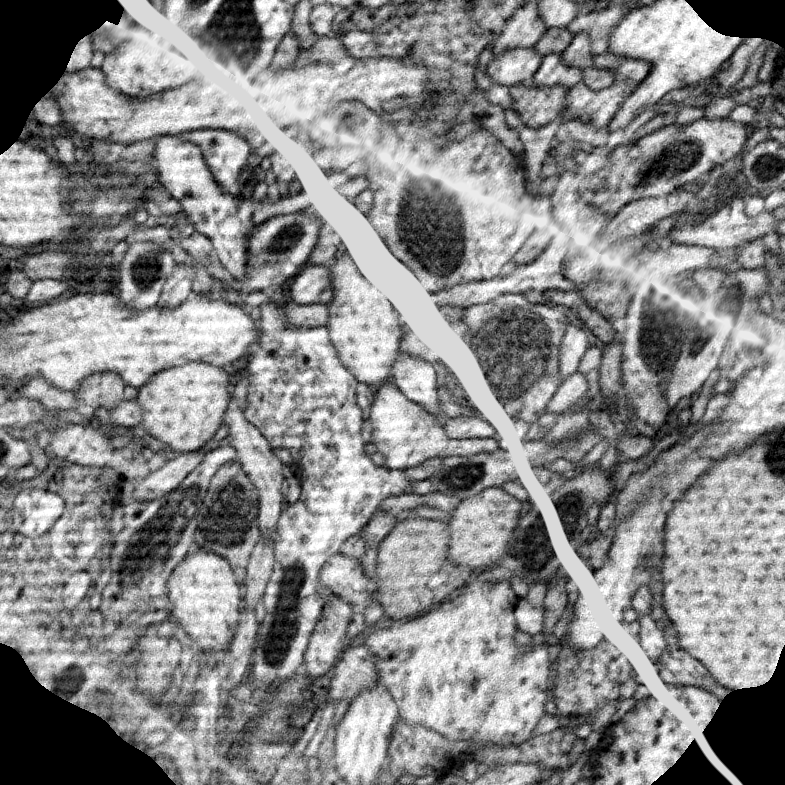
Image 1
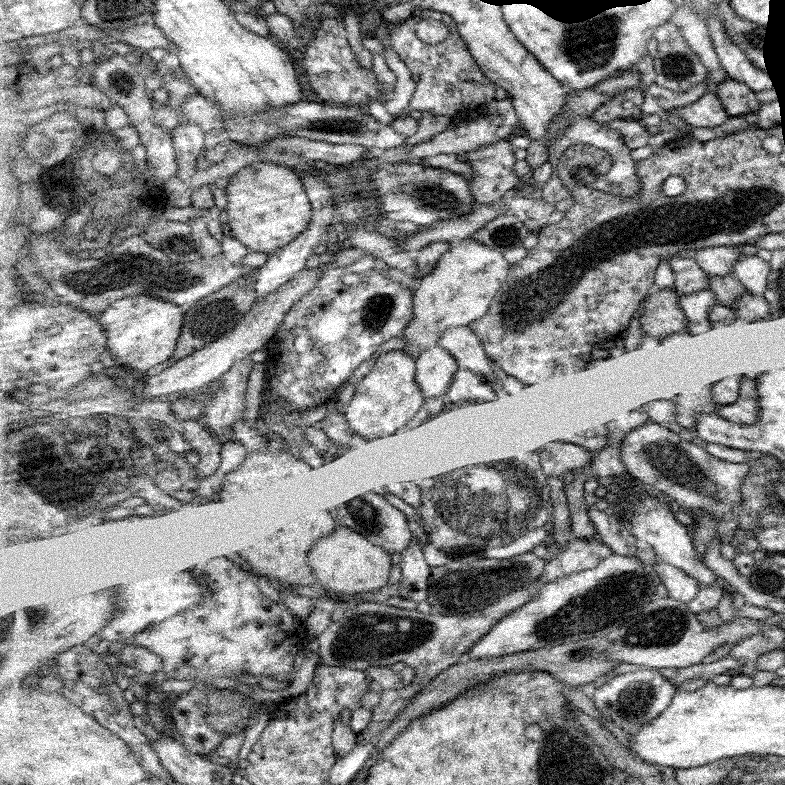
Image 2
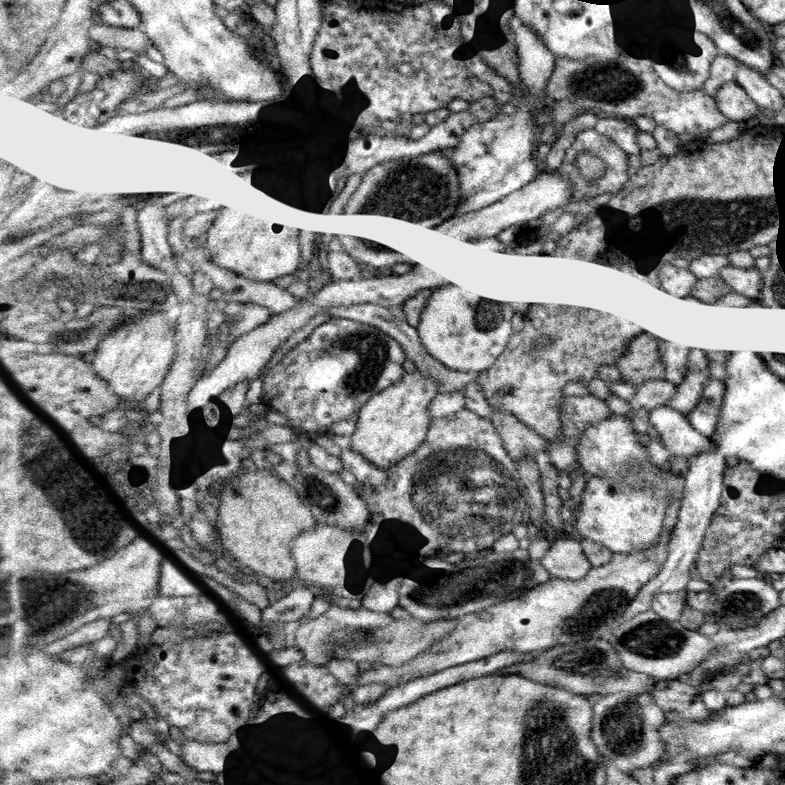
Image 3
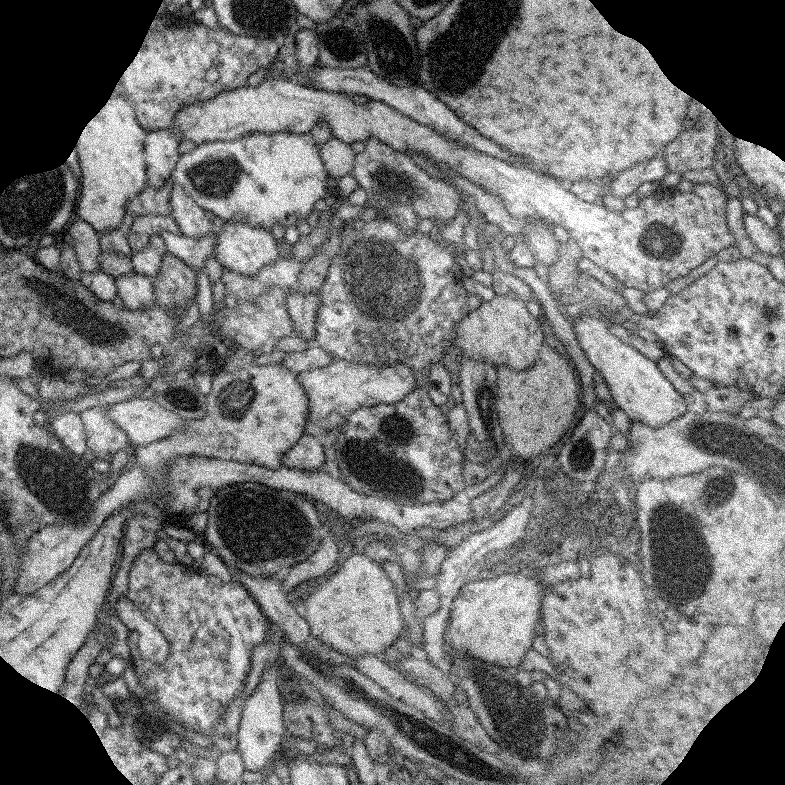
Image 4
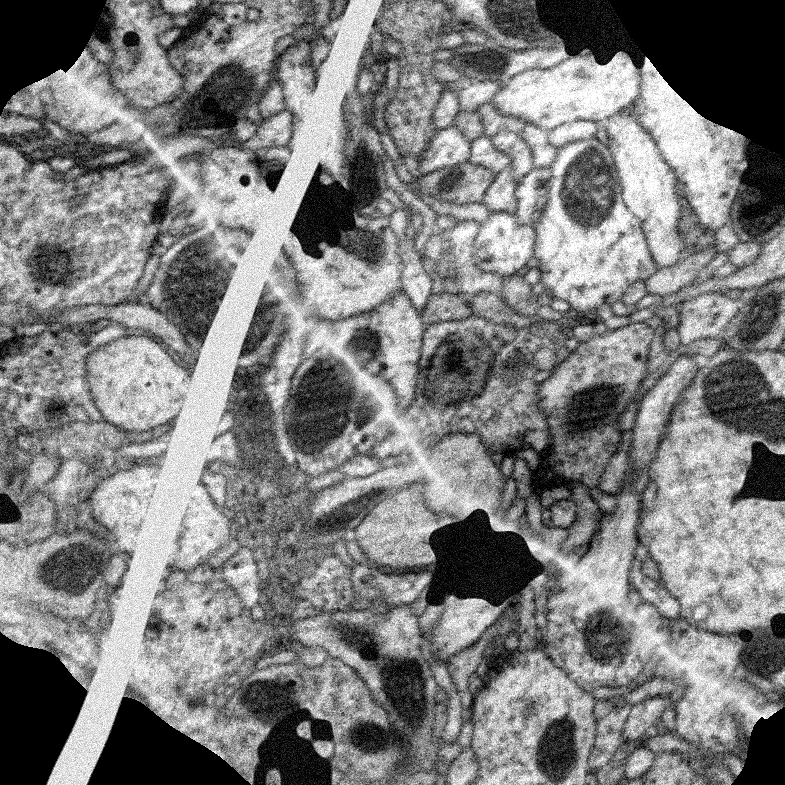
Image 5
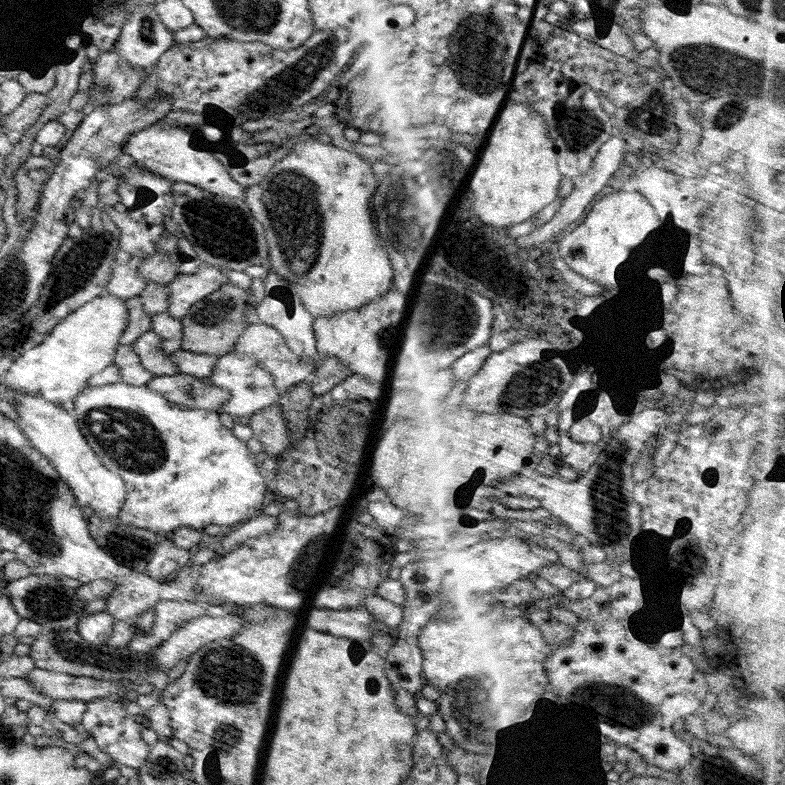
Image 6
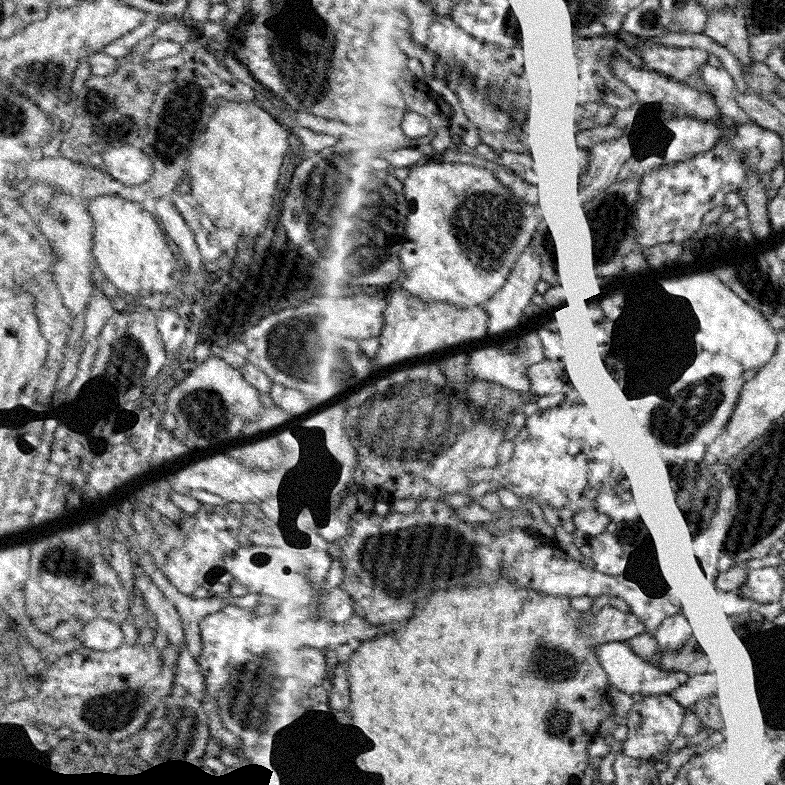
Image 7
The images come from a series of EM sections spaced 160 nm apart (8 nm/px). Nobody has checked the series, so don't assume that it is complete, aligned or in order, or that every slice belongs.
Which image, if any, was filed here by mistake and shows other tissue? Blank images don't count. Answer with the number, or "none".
none

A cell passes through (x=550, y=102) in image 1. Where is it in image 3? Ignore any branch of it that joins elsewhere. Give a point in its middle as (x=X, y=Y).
(x=640, y=361)

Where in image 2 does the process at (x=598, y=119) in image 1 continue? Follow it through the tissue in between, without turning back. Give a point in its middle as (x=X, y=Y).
(x=692, y=398)

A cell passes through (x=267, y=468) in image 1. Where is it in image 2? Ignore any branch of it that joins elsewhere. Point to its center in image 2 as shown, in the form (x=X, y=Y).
(x=280, y=266)

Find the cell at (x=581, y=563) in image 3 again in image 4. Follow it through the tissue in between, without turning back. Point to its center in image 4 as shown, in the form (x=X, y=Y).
(x=338, y=157)

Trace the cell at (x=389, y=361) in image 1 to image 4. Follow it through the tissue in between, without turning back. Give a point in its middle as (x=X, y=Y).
(x=255, y=416)

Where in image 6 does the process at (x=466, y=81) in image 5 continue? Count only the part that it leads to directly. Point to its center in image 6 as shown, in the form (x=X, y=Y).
(x=138, y=240)

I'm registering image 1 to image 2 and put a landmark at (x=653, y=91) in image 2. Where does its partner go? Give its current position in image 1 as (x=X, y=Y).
(x=314, y=15)

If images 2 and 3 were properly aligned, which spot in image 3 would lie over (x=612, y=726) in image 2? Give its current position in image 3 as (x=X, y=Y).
(x=593, y=736)

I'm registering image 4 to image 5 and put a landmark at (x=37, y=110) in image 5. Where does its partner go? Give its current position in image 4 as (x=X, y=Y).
(x=61, y=677)

